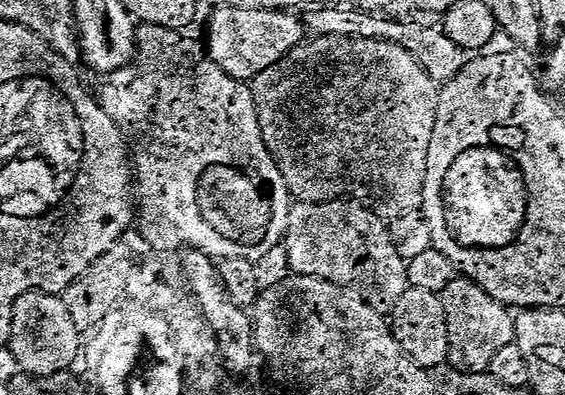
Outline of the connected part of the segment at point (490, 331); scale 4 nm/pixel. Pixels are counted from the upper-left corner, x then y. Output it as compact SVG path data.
M460 275L444 291L443 300L447 311L452 352L461 356L460 364L469 372L488 371L495 355L499 355L503 347L514 344L517 336L514 314L506 306L500 305L483 287L479 287L479 283Z

